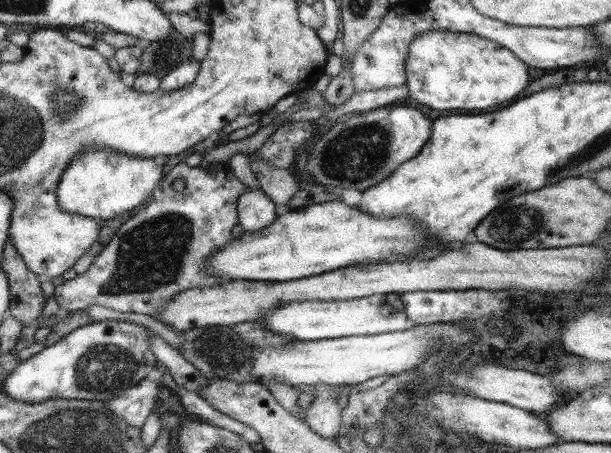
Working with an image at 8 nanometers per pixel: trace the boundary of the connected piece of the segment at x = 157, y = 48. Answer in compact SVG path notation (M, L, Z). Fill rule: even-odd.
M177 32L172 34L172 38L157 39L153 43L149 42L145 44L142 57L140 58L140 65L135 74L152 74L161 80L165 75L168 75L173 69L176 69L184 62L191 60L191 49L193 45L193 39L183 39Z

